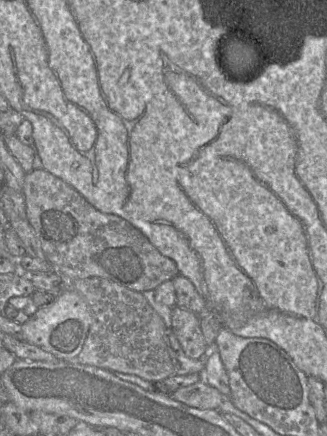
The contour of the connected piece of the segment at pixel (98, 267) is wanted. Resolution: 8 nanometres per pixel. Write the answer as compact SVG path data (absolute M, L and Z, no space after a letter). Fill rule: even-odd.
M40 168L27 172L22 193L25 198L27 219L45 258L52 265L53 272L60 274L66 282L101 277L131 290L144 292L155 290L161 283L172 280L179 274L176 263L162 255L138 228L118 215L99 211L77 190L49 171Z

